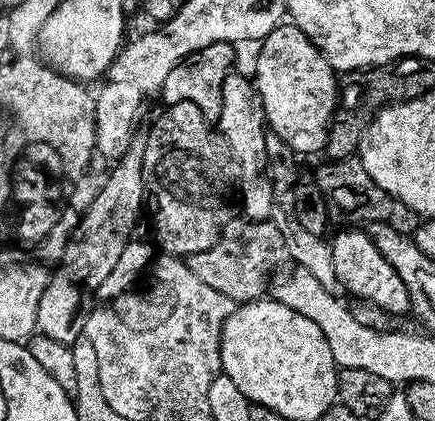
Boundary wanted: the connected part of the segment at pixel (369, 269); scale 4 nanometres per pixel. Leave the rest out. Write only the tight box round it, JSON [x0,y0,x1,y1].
[329,226,410,316]

